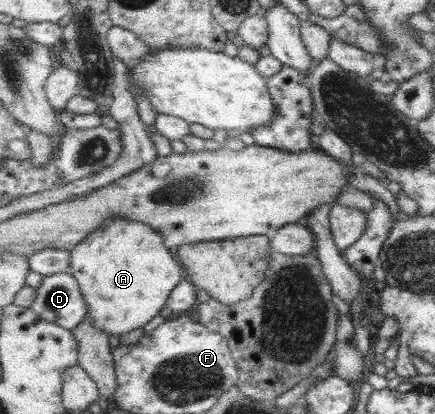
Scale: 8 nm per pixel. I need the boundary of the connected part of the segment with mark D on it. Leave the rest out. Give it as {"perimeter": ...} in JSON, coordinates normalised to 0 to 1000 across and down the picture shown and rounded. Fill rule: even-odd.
{"perimeter":[[[159,655],[106,667],[85,705],[69,744],[94,768],[168,797],[200,766],[202,739],[184,686]]]}

